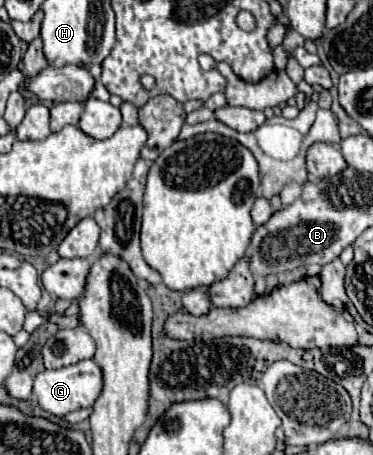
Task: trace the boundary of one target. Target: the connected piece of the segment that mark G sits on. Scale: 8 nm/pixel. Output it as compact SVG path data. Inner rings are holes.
M83 360L75 366L39 372L35 378L33 394L37 396L37 402L45 412L55 414L55 416L65 416L81 408L91 408L97 396L101 394L101 388L103 388L103 376L101 376L99 366L93 360Z

